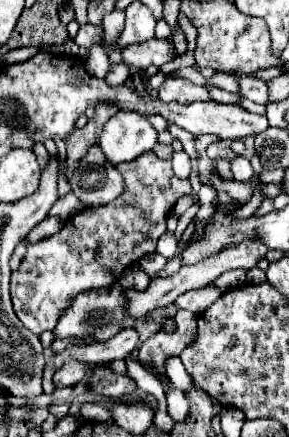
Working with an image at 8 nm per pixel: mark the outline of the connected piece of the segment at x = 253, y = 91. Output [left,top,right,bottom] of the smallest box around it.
[238,77,268,103]

